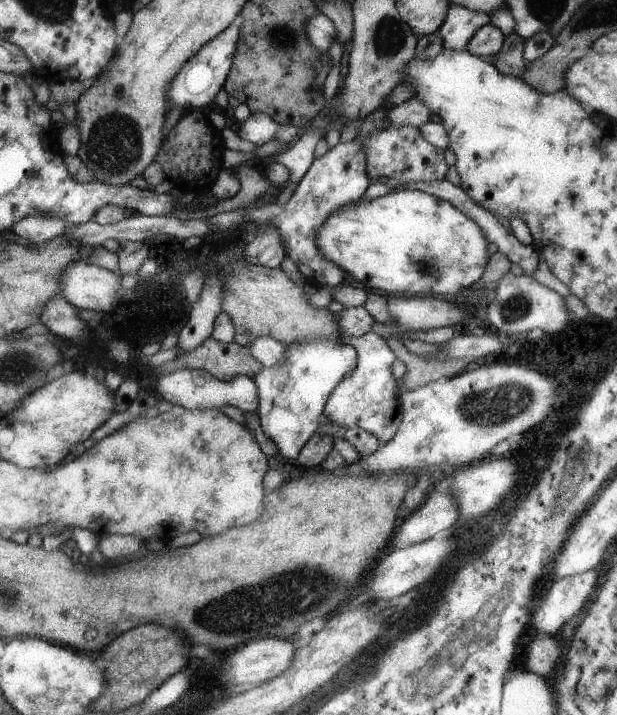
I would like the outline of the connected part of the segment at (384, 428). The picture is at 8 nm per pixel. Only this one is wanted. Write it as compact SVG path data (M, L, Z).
M374 331L359 337L341 334L338 342L356 349L358 364L335 386L326 402L323 417L330 423L340 425L342 432L352 427L360 427L374 434L383 445L395 437L399 424L403 421L403 405L399 399L402 394L402 391L399 391L401 382L392 373L392 363L396 358L394 352L388 347L386 339Z

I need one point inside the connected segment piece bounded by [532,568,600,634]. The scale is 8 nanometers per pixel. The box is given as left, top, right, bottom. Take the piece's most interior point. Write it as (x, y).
(567, 596)

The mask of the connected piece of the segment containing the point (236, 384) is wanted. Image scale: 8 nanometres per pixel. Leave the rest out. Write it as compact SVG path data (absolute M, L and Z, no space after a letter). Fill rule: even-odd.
M180 369L158 377L158 380L156 380L156 392L160 393L162 398L173 405L180 405L190 410L221 409L224 406L234 406L234 408L240 408L242 412L254 413L259 405L256 383L246 375L240 375L231 381L221 381L205 370Z

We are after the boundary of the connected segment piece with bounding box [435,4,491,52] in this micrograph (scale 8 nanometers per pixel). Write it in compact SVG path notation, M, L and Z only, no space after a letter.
M451 4L442 26L435 32L443 40L443 48L467 51L468 41L481 26L490 23L490 16L469 8Z

